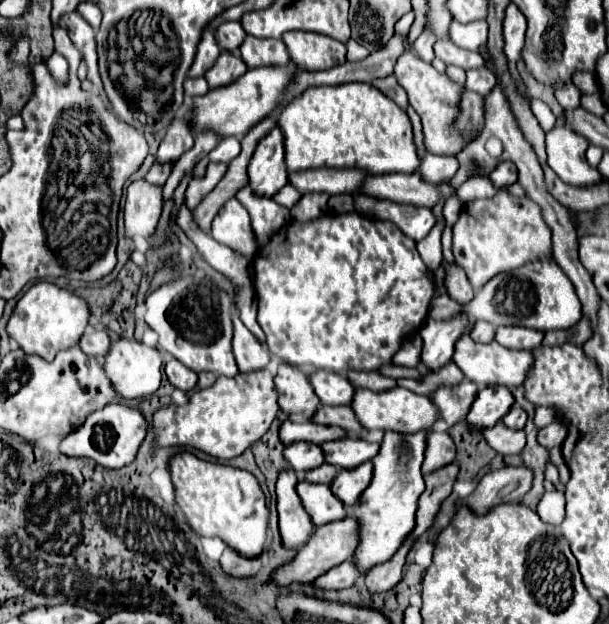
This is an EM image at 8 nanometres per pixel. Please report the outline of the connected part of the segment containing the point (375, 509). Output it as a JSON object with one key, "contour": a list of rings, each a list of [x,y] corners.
{"contour":[[[385,432],[379,454],[373,458],[373,480],[353,506],[353,518],[359,522],[359,546],[355,548],[353,562],[365,576],[371,566],[387,562],[395,550],[415,528],[415,510],[425,482],[421,476],[421,462],[425,452],[425,432],[419,434],[395,434]]]}

